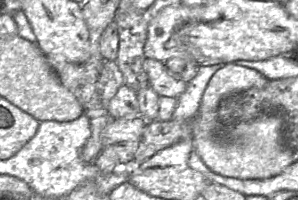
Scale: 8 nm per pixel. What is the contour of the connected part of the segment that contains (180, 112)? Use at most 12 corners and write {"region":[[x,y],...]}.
{"region":[[225,64],[199,66],[172,118],[193,120],[212,75]]}

